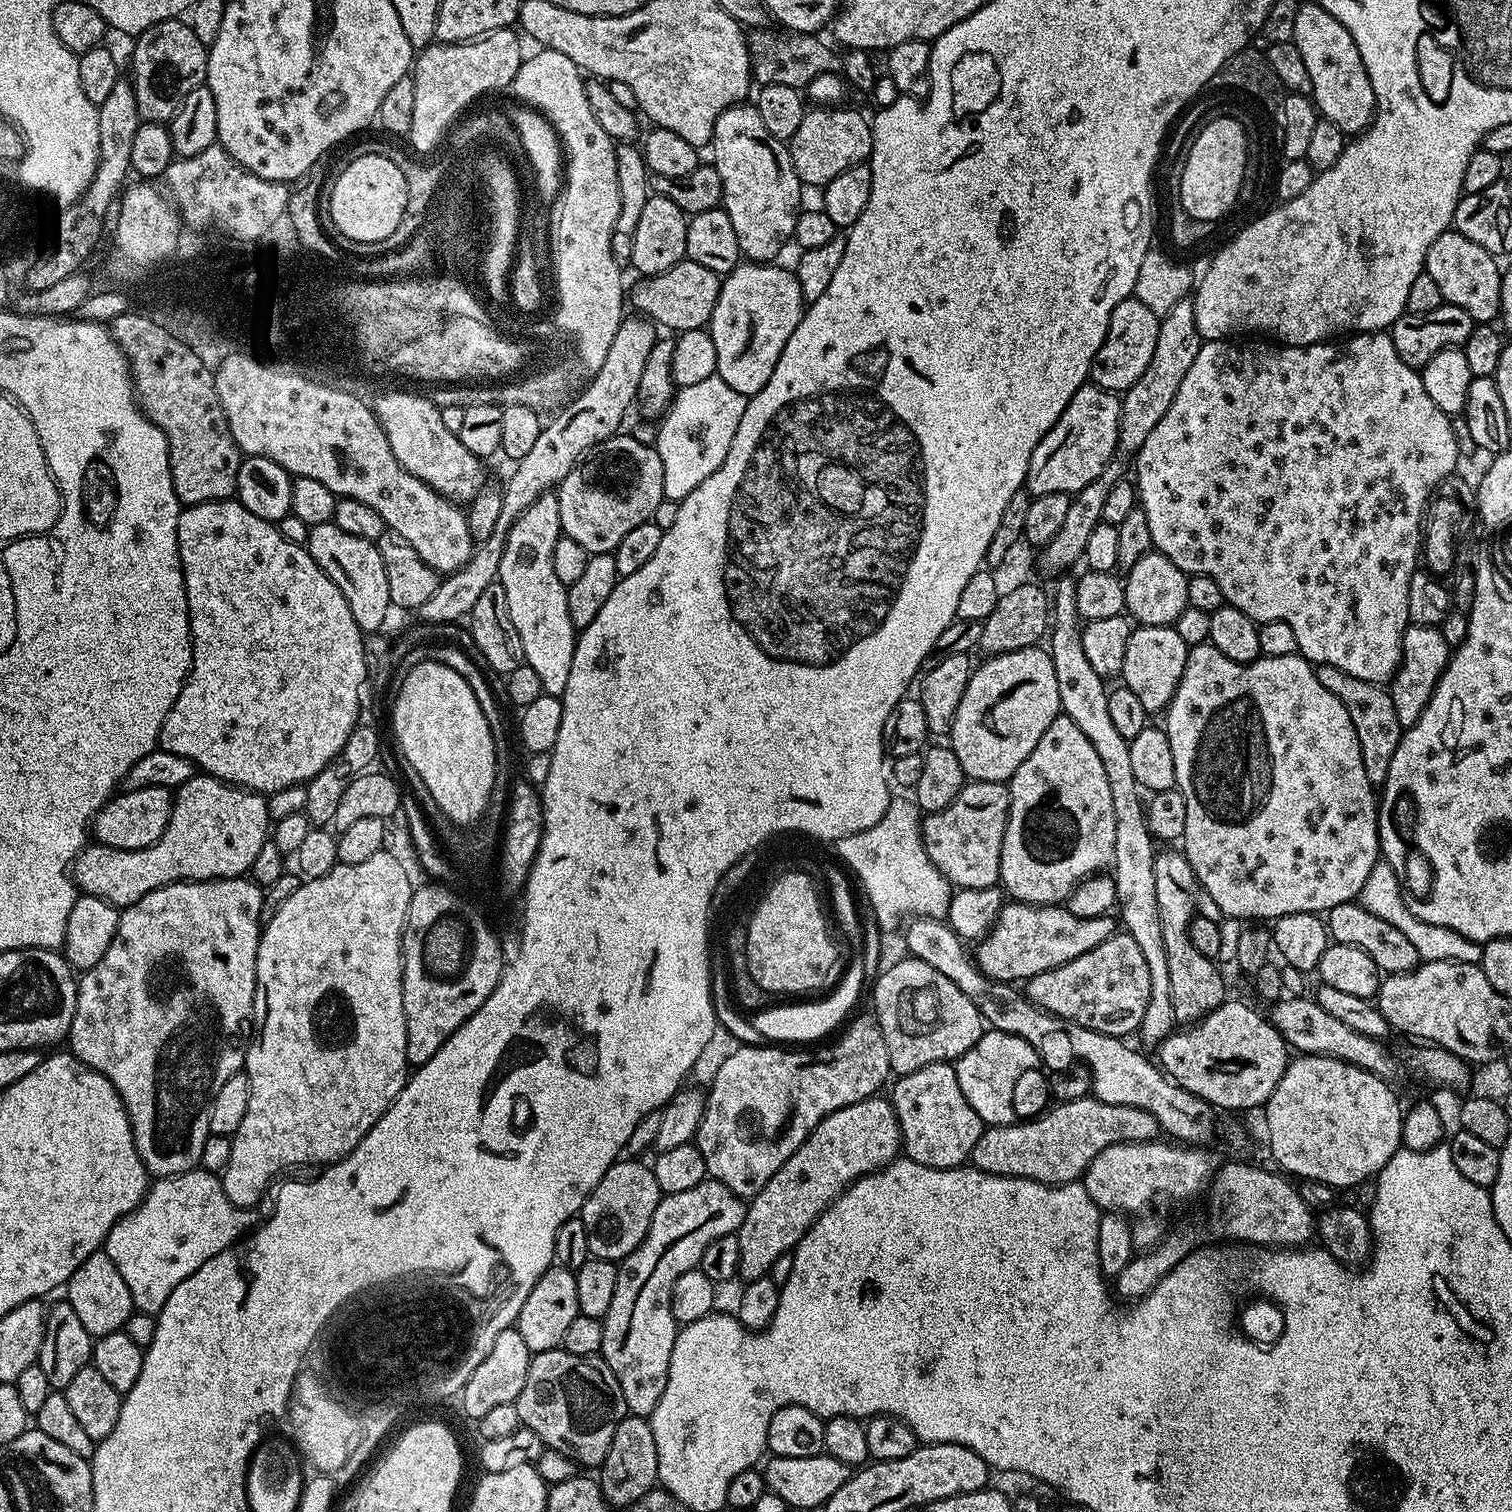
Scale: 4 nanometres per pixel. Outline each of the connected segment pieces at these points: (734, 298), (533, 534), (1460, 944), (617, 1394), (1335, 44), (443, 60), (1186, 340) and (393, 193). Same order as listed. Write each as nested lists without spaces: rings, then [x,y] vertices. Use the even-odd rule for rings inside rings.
[[[741,262],[723,277],[718,300],[714,303],[707,331],[714,338],[718,354],[716,375],[738,394],[750,398],[770,382],[778,358],[790,342],[790,334],[806,311],[802,286],[791,267],[779,268],[776,262]]]
[[[558,495],[540,496],[508,531],[498,577],[502,590],[506,590],[510,622],[514,622],[514,630],[518,630],[522,642],[524,663],[538,673],[544,695],[558,697],[563,697],[566,682],[570,682],[570,662],[574,662],[578,635],[570,622],[567,587],[554,574],[554,542],[561,535]]]
[[[1377,862],[1374,870],[1370,870],[1370,878],[1366,878],[1366,886],[1362,886],[1358,902],[1366,910],[1370,910],[1370,914],[1390,922],[1390,926],[1398,926],[1398,930],[1402,930],[1402,934],[1406,934],[1406,938],[1414,942],[1421,961],[1453,960],[1459,964],[1480,964],[1484,959],[1483,944],[1466,938],[1446,926],[1434,926],[1430,922],[1422,922],[1422,918],[1412,913],[1402,882],[1389,864]]]
[[[561,1347],[533,1355],[530,1370],[526,1370],[522,1394],[518,1394],[515,1406],[521,1425],[534,1430],[545,1448],[553,1448],[558,1450],[558,1454],[566,1454],[566,1458],[570,1458],[584,1470],[599,1469],[610,1450],[610,1441],[614,1438],[614,1430],[618,1430],[618,1422],[622,1422],[628,1412],[622,1398],[622,1386],[618,1386],[618,1378],[614,1378],[605,1360],[599,1355],[570,1354]]]
[[[1308,2],[1297,10],[1296,17],[1292,20],[1290,40],[1295,44],[1298,54],[1302,54],[1302,62],[1306,62],[1312,87],[1310,99],[1316,105],[1317,113],[1323,119],[1334,122],[1334,126],[1338,126],[1338,130],[1345,134],[1363,132],[1372,123],[1376,99],[1370,74],[1366,74],[1362,54],[1358,54],[1358,46],[1354,46],[1350,30],[1346,30],[1338,18],[1322,10],[1322,6]]]
[[[499,28],[483,38],[459,44],[433,42],[415,57],[410,72],[414,82],[414,118],[410,118],[410,130],[406,137],[407,143],[412,143],[413,153],[435,153],[457,123],[456,115],[467,104],[474,103],[487,92],[507,89],[511,85],[522,59],[521,37],[516,37],[514,33],[512,28]]]
[[[1185,298],[1170,306],[1165,316],[1160,317],[1158,326],[1158,343],[1154,345],[1154,355],[1150,357],[1150,366],[1123,393],[1118,418],[1118,442],[1116,447],[1119,455],[1135,457],[1142,450],[1142,442],[1150,438],[1150,430],[1162,422],[1162,414],[1170,410],[1170,402],[1174,402],[1174,394],[1178,394],[1178,386],[1182,386],[1182,378],[1186,378],[1186,370],[1198,358],[1198,350],[1202,341],[1198,334],[1198,326],[1194,322],[1194,306],[1191,299]]]
[[[370,154],[358,158],[335,175],[332,197],[326,203],[331,212],[331,227],[336,227],[345,241],[372,243],[390,238],[398,230],[407,210],[406,178],[398,166],[388,157]]]

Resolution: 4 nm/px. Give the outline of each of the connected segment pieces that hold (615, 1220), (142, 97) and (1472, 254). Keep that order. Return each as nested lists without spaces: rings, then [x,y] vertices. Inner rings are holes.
[[[636,1158],[617,1159],[606,1174],[602,1174],[598,1186],[594,1186],[580,1207],[578,1215],[586,1226],[588,1250],[597,1260],[623,1260],[639,1246],[642,1238],[646,1238],[646,1230],[650,1230],[650,1222],[654,1218],[654,1210],[658,1210],[662,1193],[651,1167],[640,1162]]]
[[[180,18],[152,24],[145,32],[139,33],[135,40],[130,79],[136,90],[141,121],[171,121],[186,94],[207,81],[209,45],[198,42],[198,34],[194,34],[191,23]]]
[[[1449,230],[1444,232],[1430,246],[1425,269],[1438,282],[1438,290],[1442,290],[1445,301],[1470,314],[1476,324],[1487,324],[1495,321],[1500,315],[1500,277],[1502,268],[1497,257],[1490,255],[1478,242],[1470,242],[1461,232]]]

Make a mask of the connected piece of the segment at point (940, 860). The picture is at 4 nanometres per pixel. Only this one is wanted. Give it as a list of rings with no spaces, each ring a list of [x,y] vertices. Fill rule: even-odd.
[[[974,780],[965,783],[958,798],[954,798],[946,810],[923,817],[926,854],[930,854],[930,862],[934,862],[948,883],[957,889],[991,888],[999,881],[1009,795],[1007,783]]]

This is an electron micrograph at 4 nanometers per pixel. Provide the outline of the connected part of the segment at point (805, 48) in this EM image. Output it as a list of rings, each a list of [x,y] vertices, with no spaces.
[[[772,28],[753,29],[748,36],[748,53],[751,54],[753,79],[761,86],[790,86],[791,89],[805,89],[820,73],[839,69],[840,58],[824,44],[817,35],[791,34]]]

